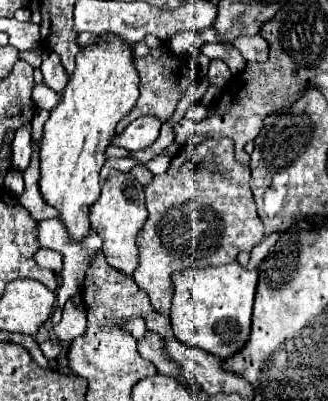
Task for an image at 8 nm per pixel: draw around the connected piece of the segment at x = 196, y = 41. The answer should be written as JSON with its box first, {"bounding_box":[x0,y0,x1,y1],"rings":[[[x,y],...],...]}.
{"bounding_box":[171,32,203,56],"rings":[[[177,32],[173,38],[171,38],[171,52],[175,54],[193,54],[193,56],[199,56],[201,54],[201,46],[203,46],[203,38],[199,32]]]}

